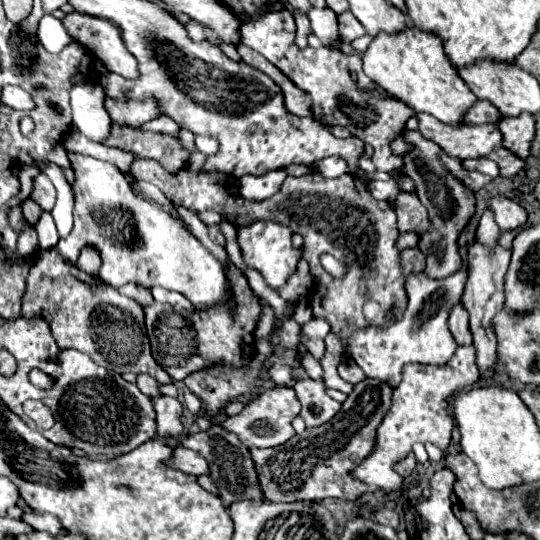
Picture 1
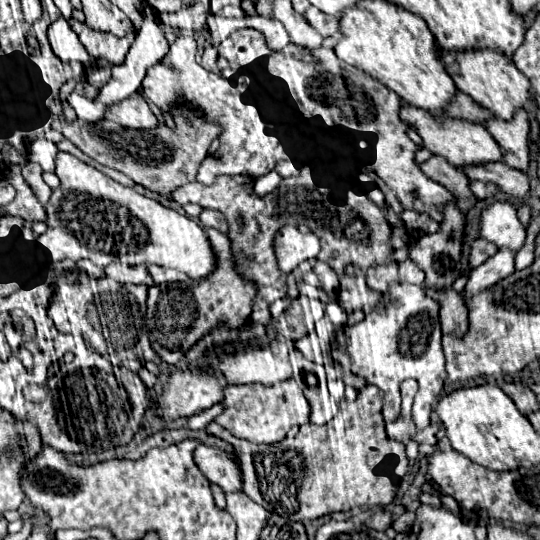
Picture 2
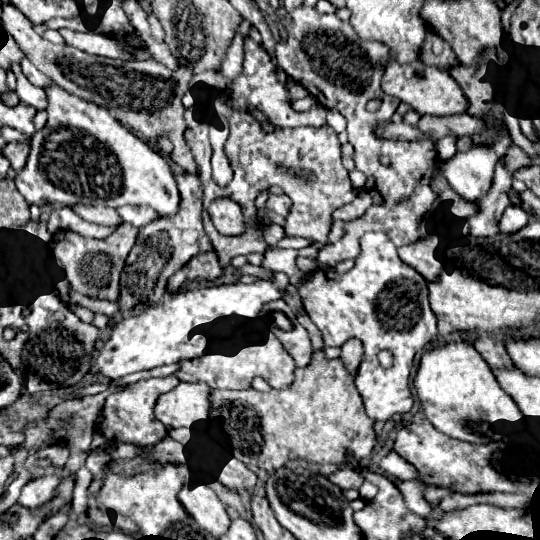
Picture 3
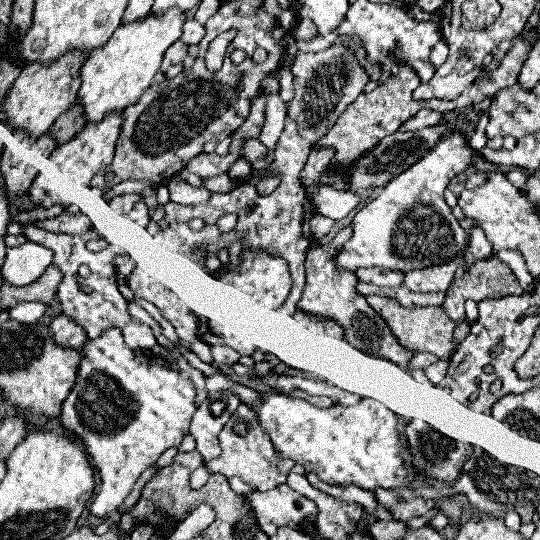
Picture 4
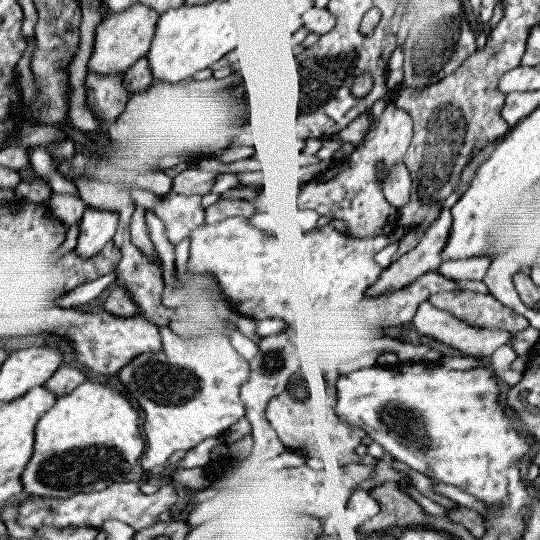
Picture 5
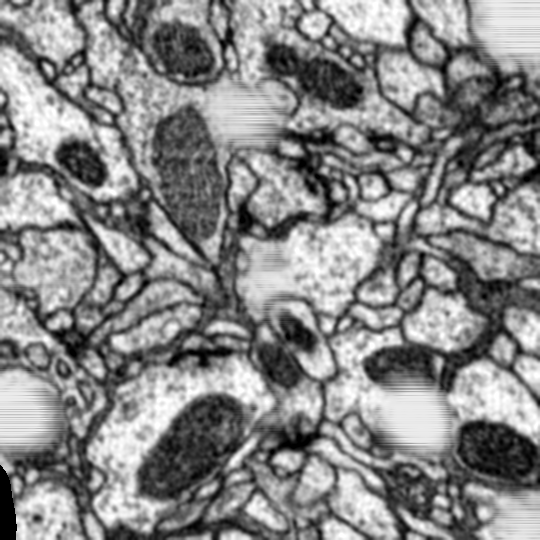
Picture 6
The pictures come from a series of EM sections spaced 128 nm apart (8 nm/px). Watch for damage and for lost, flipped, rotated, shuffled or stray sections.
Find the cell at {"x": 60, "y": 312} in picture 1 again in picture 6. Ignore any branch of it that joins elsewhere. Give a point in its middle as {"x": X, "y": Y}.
{"x": 157, "y": 296}

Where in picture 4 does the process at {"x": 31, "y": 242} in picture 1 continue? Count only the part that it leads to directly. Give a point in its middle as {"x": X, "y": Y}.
{"x": 509, "y": 222}

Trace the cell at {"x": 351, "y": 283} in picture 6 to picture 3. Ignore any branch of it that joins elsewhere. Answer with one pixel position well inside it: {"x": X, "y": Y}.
{"x": 227, "y": 217}

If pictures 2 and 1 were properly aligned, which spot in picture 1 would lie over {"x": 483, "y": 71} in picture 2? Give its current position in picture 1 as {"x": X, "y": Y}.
{"x": 488, "y": 67}

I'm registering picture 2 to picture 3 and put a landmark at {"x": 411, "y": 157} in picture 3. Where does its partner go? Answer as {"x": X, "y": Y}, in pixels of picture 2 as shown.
{"x": 431, "y": 190}

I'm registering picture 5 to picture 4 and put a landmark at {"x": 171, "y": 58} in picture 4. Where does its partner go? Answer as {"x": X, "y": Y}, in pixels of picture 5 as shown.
{"x": 225, "y": 58}

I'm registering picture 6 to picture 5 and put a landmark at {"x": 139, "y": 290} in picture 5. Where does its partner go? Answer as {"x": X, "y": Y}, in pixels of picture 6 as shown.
{"x": 435, "y": 273}

